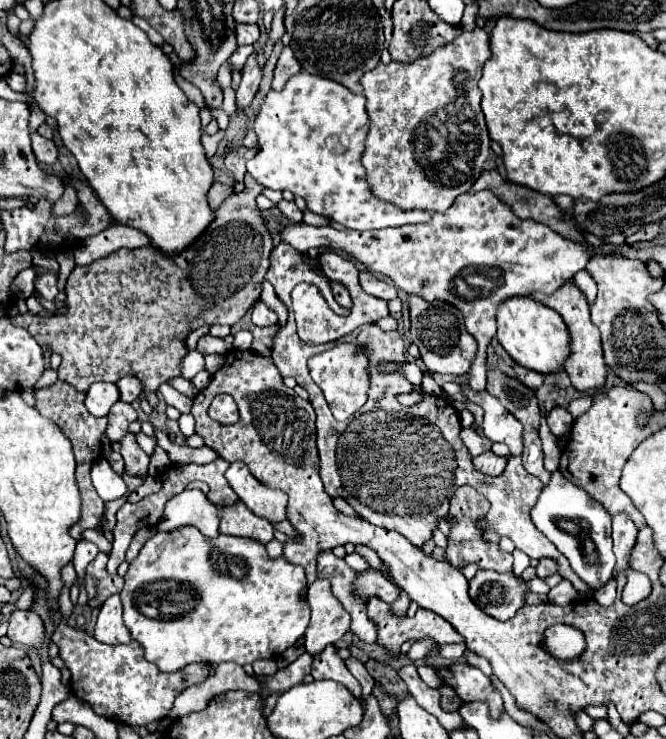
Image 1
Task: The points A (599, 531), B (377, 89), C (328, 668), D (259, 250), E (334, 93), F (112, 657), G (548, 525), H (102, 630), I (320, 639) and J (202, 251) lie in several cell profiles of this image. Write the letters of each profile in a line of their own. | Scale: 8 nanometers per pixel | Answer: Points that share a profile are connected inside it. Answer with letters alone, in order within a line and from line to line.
A G
B
C
D J
E
F
H
I

